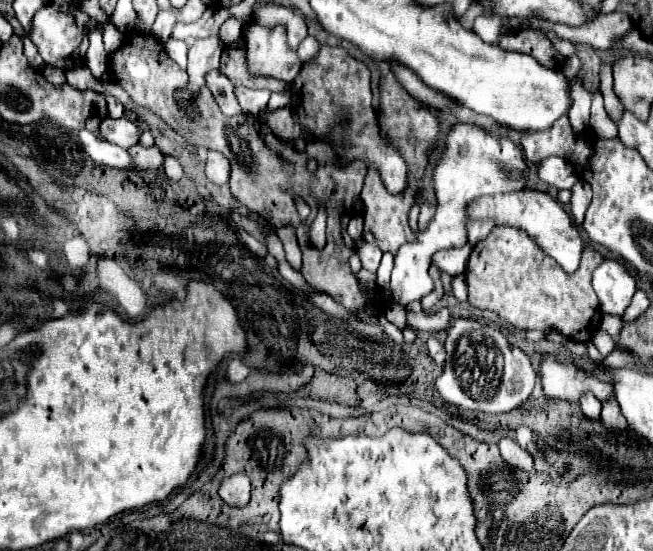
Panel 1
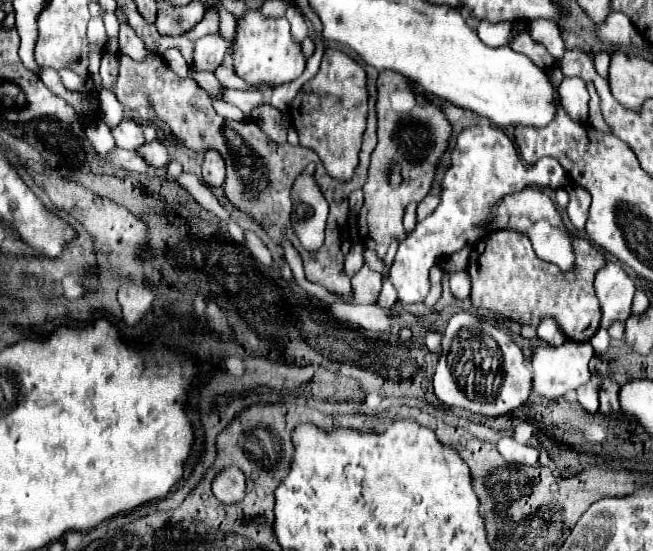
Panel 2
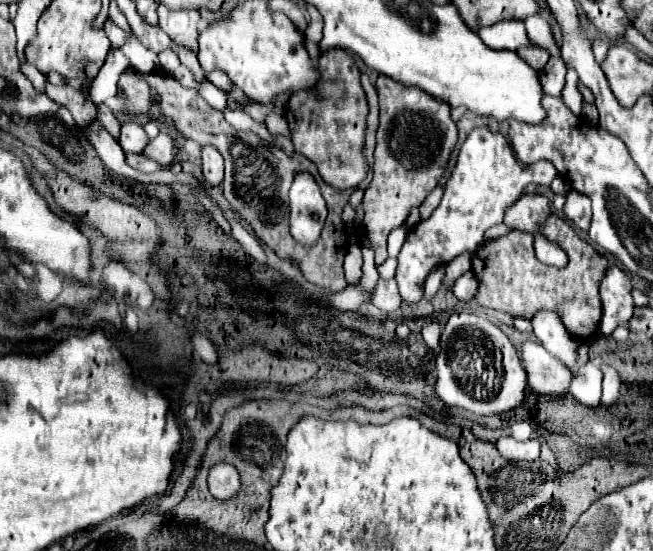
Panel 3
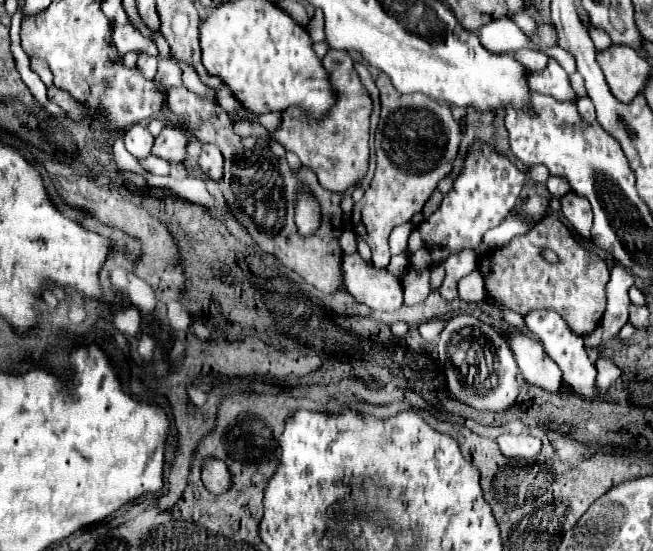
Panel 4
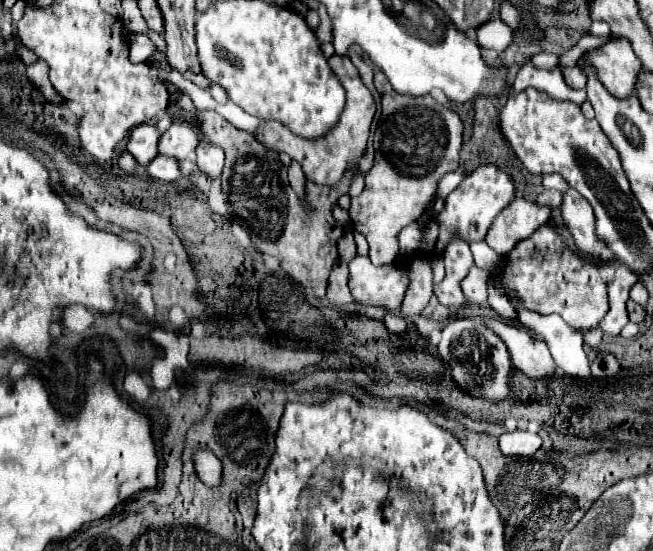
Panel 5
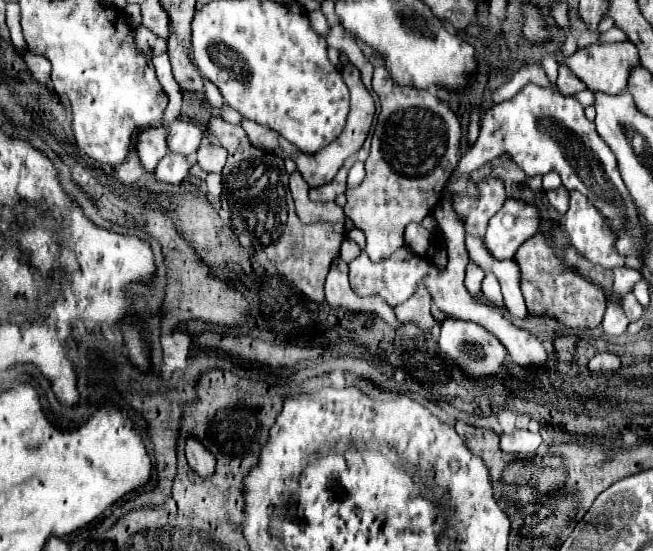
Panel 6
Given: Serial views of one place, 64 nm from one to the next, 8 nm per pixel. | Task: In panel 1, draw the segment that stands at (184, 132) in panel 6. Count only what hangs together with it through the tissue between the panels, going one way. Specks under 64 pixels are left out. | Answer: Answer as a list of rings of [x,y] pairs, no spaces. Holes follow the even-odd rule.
[[[136,144],[128,152],[130,152],[130,158],[134,160],[134,170],[158,170],[162,166],[162,152],[158,146],[144,148]]]

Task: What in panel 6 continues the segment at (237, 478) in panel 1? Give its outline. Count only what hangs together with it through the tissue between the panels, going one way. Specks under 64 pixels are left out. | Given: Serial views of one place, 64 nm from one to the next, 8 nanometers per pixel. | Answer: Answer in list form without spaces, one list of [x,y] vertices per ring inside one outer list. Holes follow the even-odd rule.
[[[190,438],[190,440],[186,442],[186,458],[188,458],[190,468],[192,468],[200,478],[206,478],[206,476],[212,476],[212,474],[214,474],[216,458],[214,458],[214,454],[208,452],[198,440]]]

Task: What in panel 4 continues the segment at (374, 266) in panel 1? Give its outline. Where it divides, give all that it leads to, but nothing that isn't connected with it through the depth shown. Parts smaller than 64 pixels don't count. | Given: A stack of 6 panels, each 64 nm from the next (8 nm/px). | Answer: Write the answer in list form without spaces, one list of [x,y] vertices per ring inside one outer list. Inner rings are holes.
[[[401,254],[392,256],[389,264],[386,266],[386,269],[396,276],[400,276],[400,274],[402,276],[404,273],[404,269],[406,272],[407,265],[408,263],[406,257],[404,256],[404,254]]]

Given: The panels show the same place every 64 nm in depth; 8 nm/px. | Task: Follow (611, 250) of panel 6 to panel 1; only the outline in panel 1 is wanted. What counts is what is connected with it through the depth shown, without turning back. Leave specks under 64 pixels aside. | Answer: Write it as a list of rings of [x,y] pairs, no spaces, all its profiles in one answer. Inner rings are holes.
[[[578,180],[578,182],[572,186],[572,200],[570,200],[570,206],[572,206],[570,214],[572,214],[572,218],[574,218],[576,224],[580,224],[580,222],[584,220],[584,212],[586,212],[586,208],[588,208],[590,200],[592,200],[590,186],[588,186],[586,182]]]

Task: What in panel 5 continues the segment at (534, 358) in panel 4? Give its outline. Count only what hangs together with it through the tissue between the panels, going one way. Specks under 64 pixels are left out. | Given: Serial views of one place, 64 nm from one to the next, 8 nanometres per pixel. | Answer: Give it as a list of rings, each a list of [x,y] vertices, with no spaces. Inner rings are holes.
[[[486,320],[486,326],[498,332],[498,336],[506,342],[514,368],[518,368],[524,376],[540,382],[554,376],[556,366],[546,344],[540,338],[534,338],[530,332],[498,320]]]

